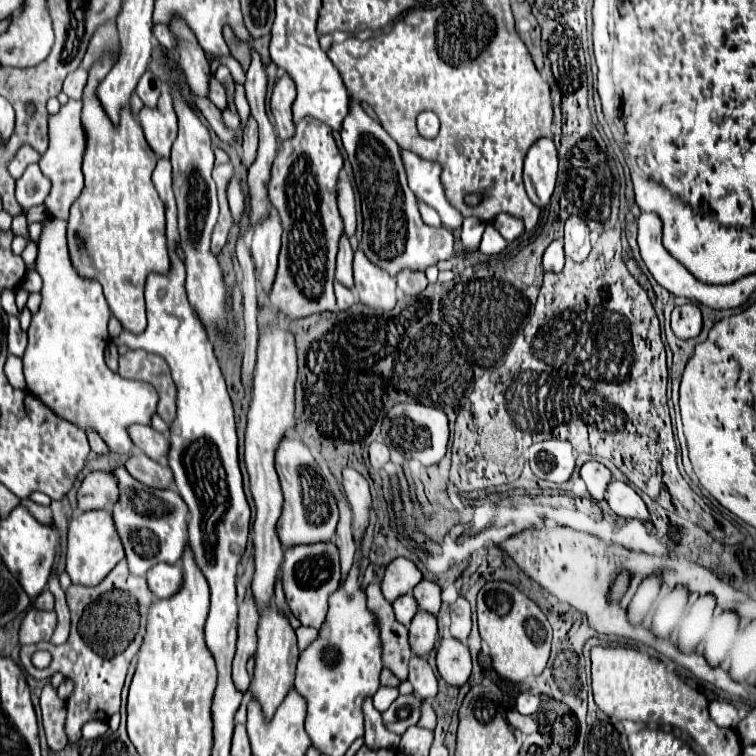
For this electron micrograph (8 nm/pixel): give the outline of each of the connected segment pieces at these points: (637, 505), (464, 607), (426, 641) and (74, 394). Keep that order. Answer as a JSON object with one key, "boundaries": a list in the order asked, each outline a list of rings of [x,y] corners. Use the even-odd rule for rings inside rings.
{"boundaries":[[[[612,480],[608,486],[606,502],[622,518],[636,518],[636,520],[648,520],[650,518],[644,500],[626,482]]],[[[458,598],[452,606],[450,606],[450,618],[452,618],[452,624],[450,624],[450,634],[460,640],[460,642],[466,642],[468,636],[470,636],[470,630],[472,630],[472,614],[470,614],[470,604],[466,598]]],[[[420,610],[414,616],[408,632],[410,632],[412,652],[418,654],[418,656],[430,654],[430,650],[434,648],[436,638],[438,638],[438,622],[436,622],[436,616],[430,616],[428,612],[422,612]]],[[[50,218],[42,224],[44,230],[38,242],[36,270],[44,280],[44,288],[42,288],[40,310],[32,316],[32,324],[28,328],[28,348],[22,356],[26,386],[46,406],[50,406],[50,410],[54,410],[54,414],[58,414],[62,420],[78,424],[78,428],[82,428],[84,432],[94,430],[108,444],[112,452],[130,456],[134,450],[134,442],[130,440],[128,428],[132,424],[150,426],[150,420],[158,408],[158,392],[154,392],[152,384],[126,380],[120,374],[114,374],[106,366],[104,348],[110,342],[108,338],[110,308],[102,294],[102,286],[98,284],[98,280],[86,280],[86,276],[78,276],[78,272],[74,272],[74,264],[68,256],[70,252],[66,242],[66,222],[58,218]]]]}

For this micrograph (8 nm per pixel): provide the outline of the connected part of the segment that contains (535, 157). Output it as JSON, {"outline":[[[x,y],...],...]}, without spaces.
{"outline":[[[552,138],[536,140],[523,165],[523,182],[530,200],[536,206],[546,206],[554,192],[558,174],[558,154]]]}

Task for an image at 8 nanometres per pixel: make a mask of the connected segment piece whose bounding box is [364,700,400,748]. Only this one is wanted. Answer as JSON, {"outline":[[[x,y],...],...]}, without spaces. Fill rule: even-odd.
{"outline":[[[372,700],[364,702],[364,720],[366,720],[366,746],[368,748],[398,748],[400,736],[384,728],[382,714],[372,706]]]}

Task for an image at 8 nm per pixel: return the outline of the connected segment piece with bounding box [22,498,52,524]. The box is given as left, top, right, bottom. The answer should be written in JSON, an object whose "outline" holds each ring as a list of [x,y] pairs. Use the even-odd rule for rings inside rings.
{"outline":[[[22,500],[22,504],[40,520],[40,522],[44,522],[44,524],[52,524],[52,512],[50,512],[50,508],[46,508],[46,506],[38,506],[38,504],[34,504],[32,500]]]}

